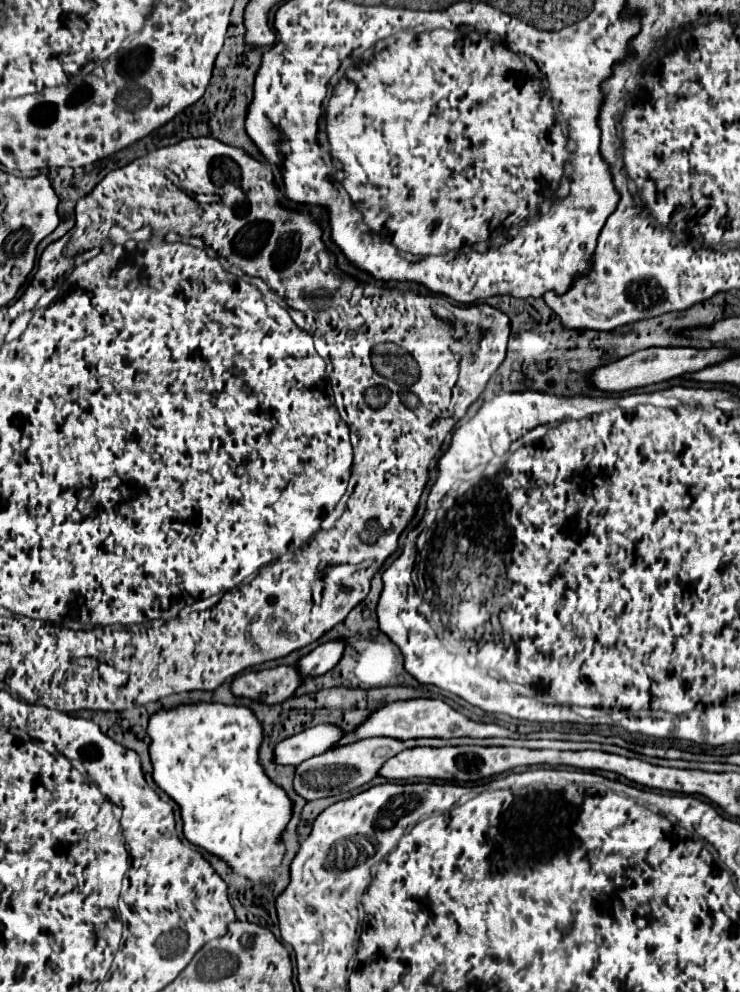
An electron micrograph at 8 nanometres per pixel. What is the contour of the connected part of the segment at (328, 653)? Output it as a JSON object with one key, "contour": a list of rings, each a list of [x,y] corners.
{"contour":[[[334,639],[334,641],[326,641],[322,645],[318,645],[314,651],[310,651],[306,657],[302,657],[298,661],[298,669],[306,675],[306,677],[318,677],[324,675],[326,671],[330,671],[340,659],[342,653],[346,649],[344,639]]]}

